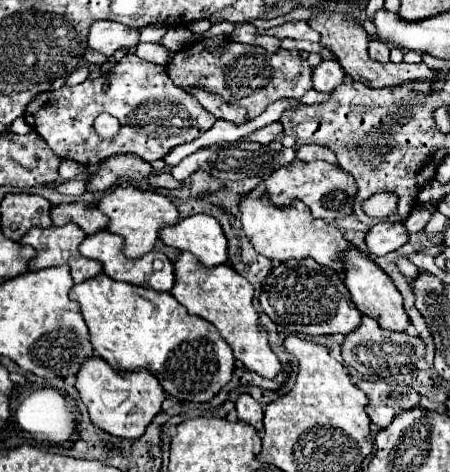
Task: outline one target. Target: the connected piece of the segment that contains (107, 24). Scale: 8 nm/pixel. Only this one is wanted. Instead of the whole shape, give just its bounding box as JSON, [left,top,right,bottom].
[89,21,139,57]

